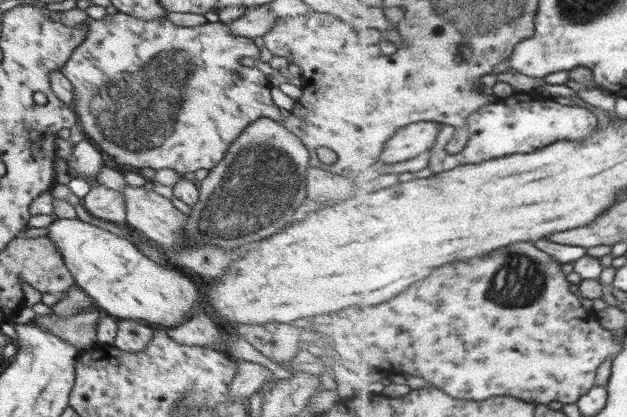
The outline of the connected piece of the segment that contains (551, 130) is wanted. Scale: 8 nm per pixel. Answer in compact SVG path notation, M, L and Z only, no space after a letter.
M514 93L507 99L502 99L491 105L482 107L468 119L470 139L464 150L457 155L447 151L447 145L453 139L454 128L442 124L442 132L432 150L430 168L434 174L456 169L463 165L483 164L493 159L501 159L515 154L531 154L533 151L552 146L563 140L585 141L596 134L599 119L595 113L587 111L565 111L565 105L555 101L537 101L531 93Z

